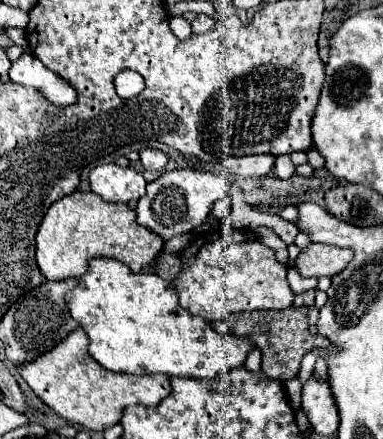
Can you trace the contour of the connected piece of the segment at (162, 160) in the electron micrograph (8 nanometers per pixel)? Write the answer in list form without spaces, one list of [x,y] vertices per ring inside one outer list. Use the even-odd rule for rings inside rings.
[[[141,150],[139,152],[141,156],[141,164],[143,164],[143,170],[147,172],[157,172],[157,170],[163,170],[169,162],[169,156],[161,150]]]

